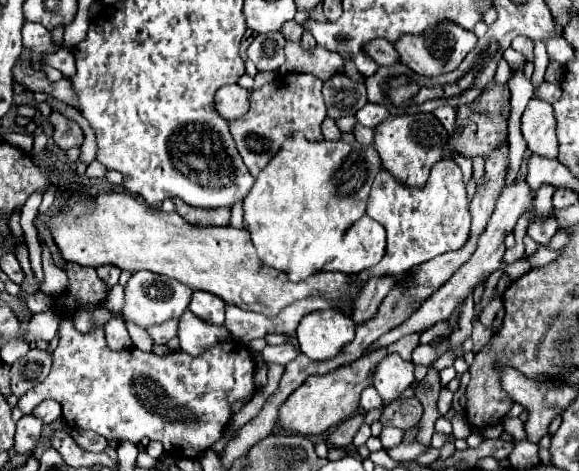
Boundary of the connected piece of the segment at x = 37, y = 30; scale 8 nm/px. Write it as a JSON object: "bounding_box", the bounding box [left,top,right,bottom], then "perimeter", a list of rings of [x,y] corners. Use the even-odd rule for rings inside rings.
{"bounding_box":[22,21,50,63],"perimeter":[[[26,21],[22,27],[22,41],[24,47],[30,47],[34,51],[34,63],[39,62],[44,53],[50,53],[50,31],[46,31],[46,27],[40,23]]]}

